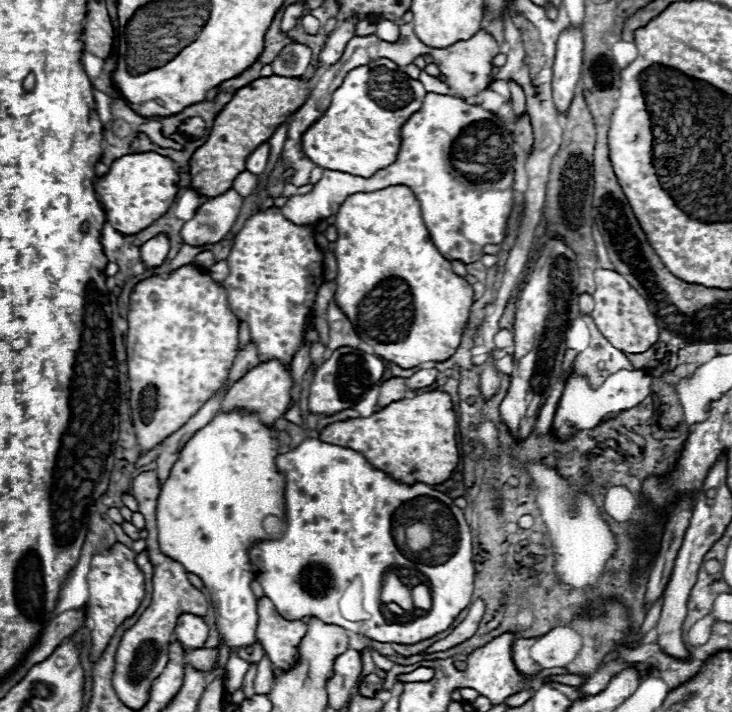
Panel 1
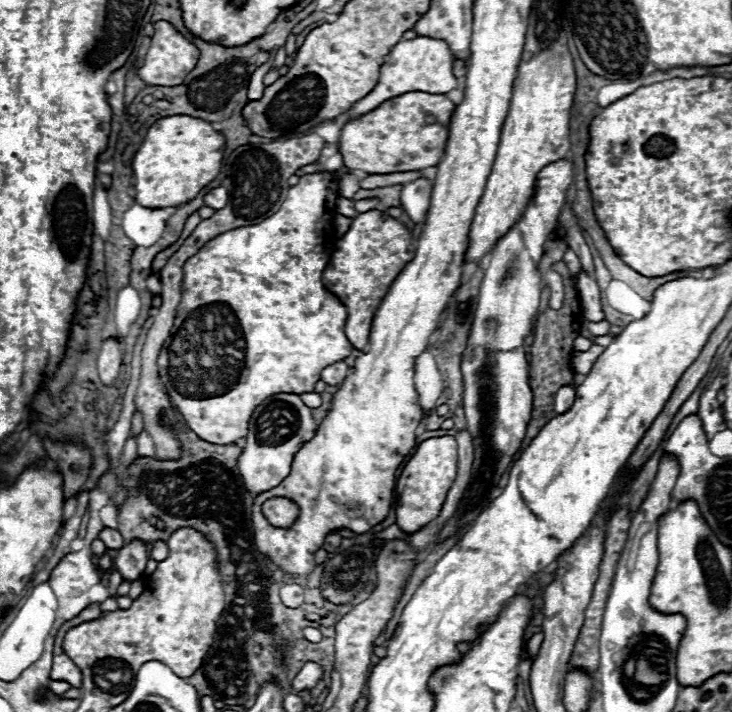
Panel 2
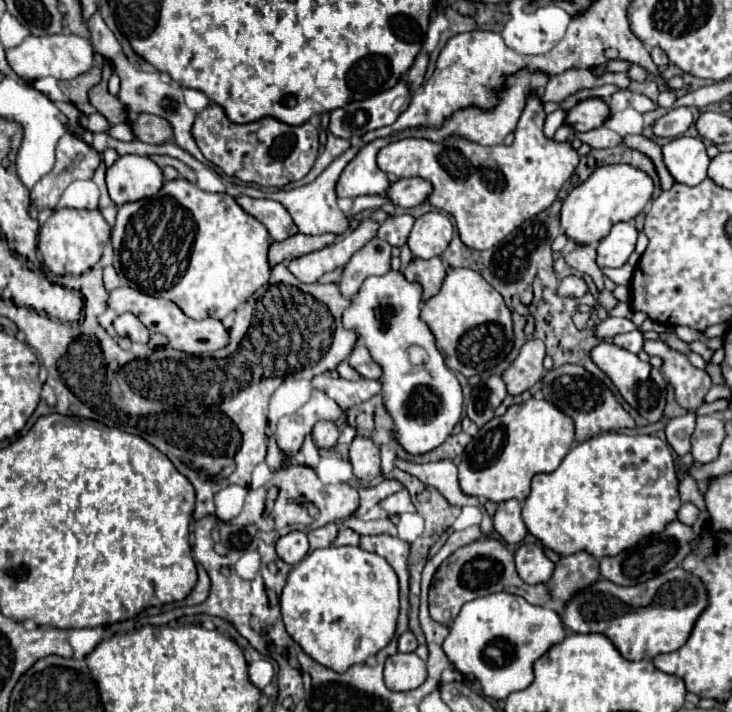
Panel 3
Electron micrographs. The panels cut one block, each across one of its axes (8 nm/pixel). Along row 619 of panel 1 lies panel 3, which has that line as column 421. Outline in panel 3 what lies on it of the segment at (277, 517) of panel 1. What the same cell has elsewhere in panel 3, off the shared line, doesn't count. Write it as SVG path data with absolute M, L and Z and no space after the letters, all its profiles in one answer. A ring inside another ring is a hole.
M428 212L416 218L408 236L408 246L418 258L440 256L452 240L452 222L440 212Z

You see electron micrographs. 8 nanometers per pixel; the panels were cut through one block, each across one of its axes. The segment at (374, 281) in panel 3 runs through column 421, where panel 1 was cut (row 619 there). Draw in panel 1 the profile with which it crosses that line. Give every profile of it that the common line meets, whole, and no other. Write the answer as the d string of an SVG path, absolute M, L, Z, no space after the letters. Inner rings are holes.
M306 438L298 448L280 454L276 458L280 470L286 472L286 510L288 524L280 540L270 540L254 546L250 550L250 560L256 580L262 584L262 590L268 600L272 600L278 614L286 620L308 620L318 618L326 624L340 626L350 632L362 632L376 642L398 642L414 644L424 638L430 638L438 632L444 632L454 618L470 604L474 590L474 562L472 562L472 534L464 518L464 512L454 504L450 496L430 488L424 482L402 484L396 482L386 472L374 468L360 452L342 448L336 444L320 442L316 438ZM432 520L434 542L426 550L426 556L418 556L406 544L396 544L392 536L406 536L406 528L420 522ZM392 564L416 564L418 570L428 578L432 590L432 608L426 610L422 618L404 624L390 624L382 616L382 578L388 566Z

